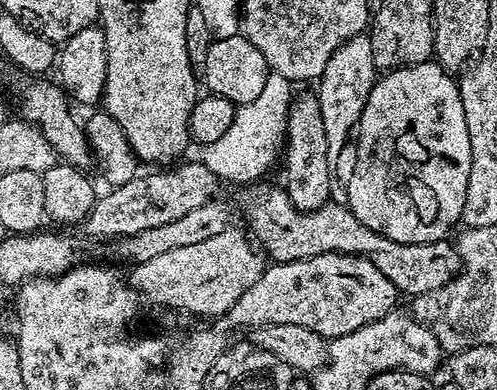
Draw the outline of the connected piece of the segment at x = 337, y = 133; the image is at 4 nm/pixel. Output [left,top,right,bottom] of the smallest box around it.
[318,34,378,156]

